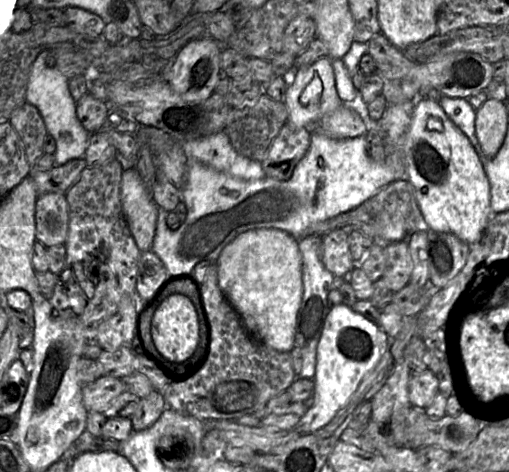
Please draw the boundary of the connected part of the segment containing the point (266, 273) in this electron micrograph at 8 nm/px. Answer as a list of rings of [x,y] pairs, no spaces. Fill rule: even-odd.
[[[279,229],[249,230],[224,247],[216,264],[219,287],[251,337],[278,352],[289,353],[295,346],[296,318],[303,296],[302,257],[298,240]]]

